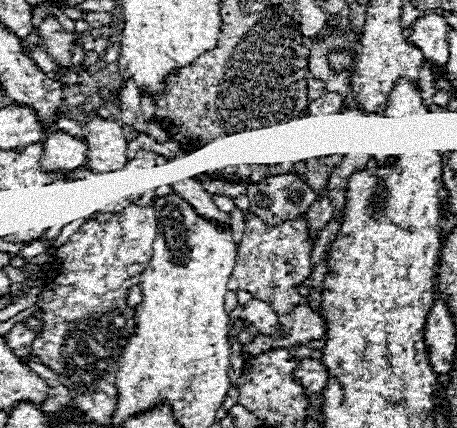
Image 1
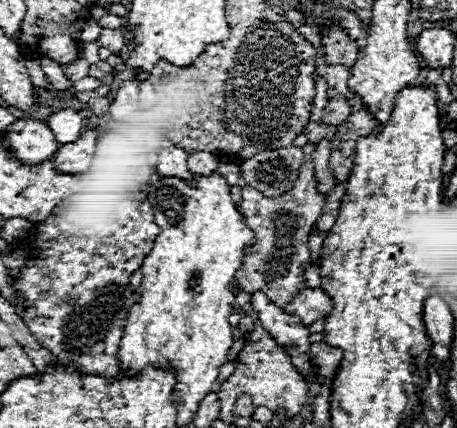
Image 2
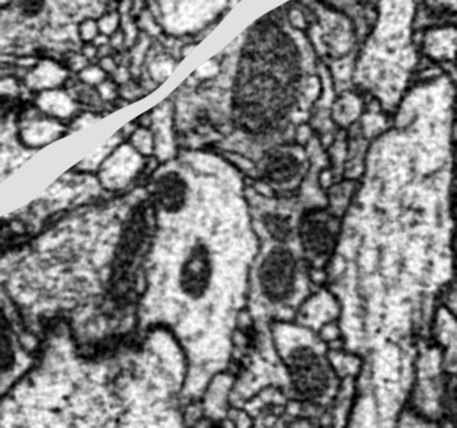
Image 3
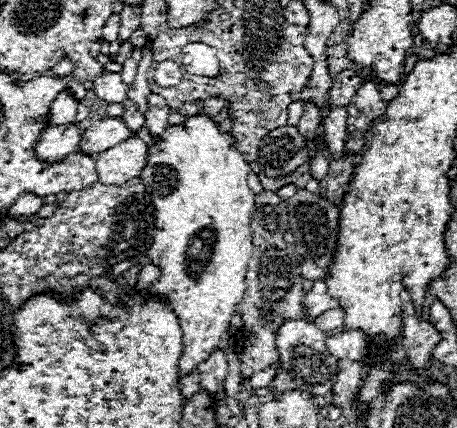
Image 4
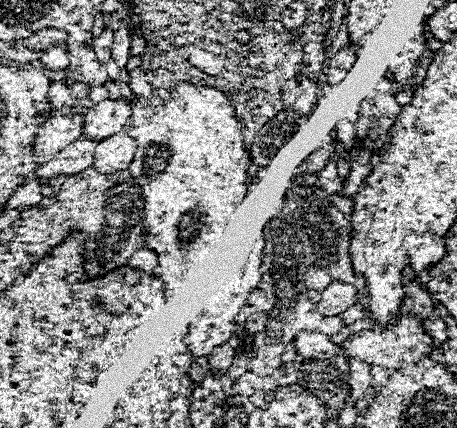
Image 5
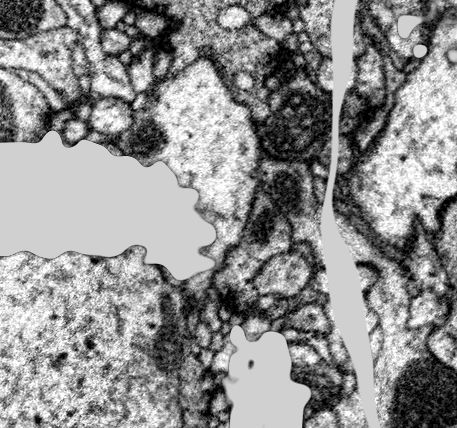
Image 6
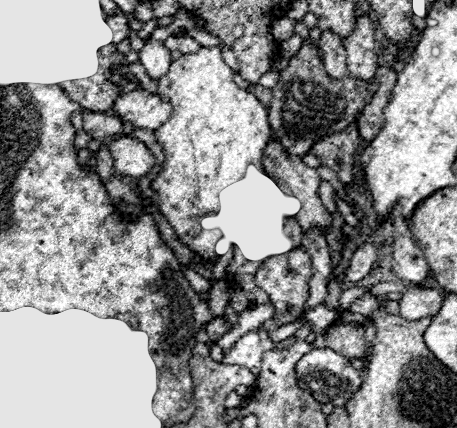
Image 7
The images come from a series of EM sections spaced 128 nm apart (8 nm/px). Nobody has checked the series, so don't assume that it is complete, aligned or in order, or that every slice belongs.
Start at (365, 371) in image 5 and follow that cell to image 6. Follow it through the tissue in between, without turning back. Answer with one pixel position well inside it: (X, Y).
(309, 317)

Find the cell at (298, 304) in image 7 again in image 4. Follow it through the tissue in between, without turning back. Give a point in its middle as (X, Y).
(309, 269)

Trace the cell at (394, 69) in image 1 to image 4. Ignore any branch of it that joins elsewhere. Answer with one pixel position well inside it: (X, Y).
(380, 40)

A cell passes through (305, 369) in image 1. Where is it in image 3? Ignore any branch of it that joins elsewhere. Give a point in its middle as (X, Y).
(345, 365)

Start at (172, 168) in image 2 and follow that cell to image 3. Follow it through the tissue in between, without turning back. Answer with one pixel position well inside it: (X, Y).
(162, 112)

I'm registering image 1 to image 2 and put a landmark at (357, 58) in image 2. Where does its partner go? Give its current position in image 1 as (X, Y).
(354, 39)

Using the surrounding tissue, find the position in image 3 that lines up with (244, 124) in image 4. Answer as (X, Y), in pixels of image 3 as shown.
(249, 131)

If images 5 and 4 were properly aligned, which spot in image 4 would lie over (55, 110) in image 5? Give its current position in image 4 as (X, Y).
(63, 116)

